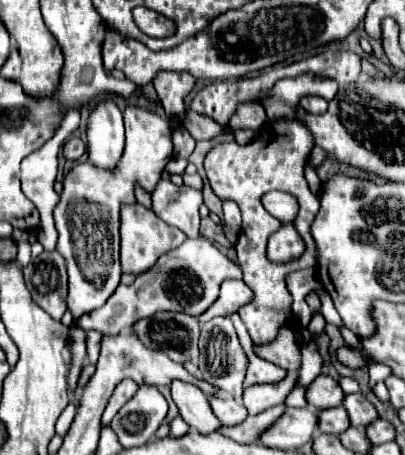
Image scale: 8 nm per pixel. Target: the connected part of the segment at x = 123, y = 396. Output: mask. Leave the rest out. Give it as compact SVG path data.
M122 381L122 383L116 385L116 389L114 389L114 393L112 393L112 397L110 397L104 413L102 413L102 427L110 425L112 417L122 409L122 405L124 405L136 391L138 391L138 385L136 385L134 381Z

